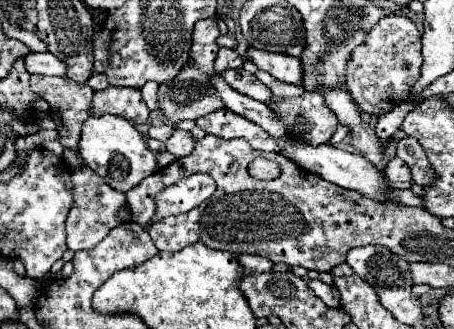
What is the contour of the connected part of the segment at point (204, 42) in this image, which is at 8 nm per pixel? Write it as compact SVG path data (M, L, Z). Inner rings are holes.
M208 17L200 23L196 23L196 27L192 33L192 47L190 57L194 61L194 65L188 69L184 67L180 71L180 75L176 75L176 79L162 83L158 87L158 105L160 105L160 113L164 115L164 119L168 119L172 125L184 121L184 119L192 119L196 121L198 117L204 117L216 109L222 109L224 103L214 95L212 89L208 89L206 85L210 85L210 79L216 72L214 71L214 59L218 53L218 45L216 45L216 37L220 35L218 25L214 21L214 17Z

